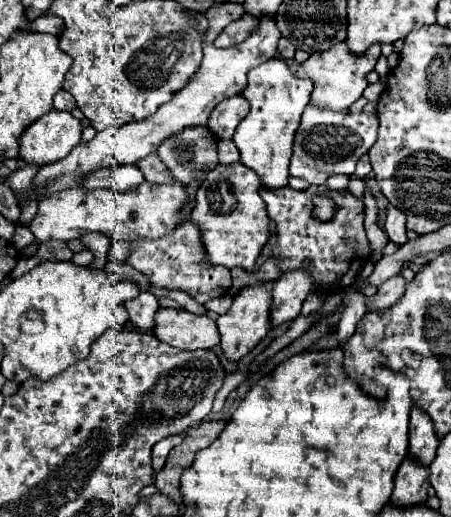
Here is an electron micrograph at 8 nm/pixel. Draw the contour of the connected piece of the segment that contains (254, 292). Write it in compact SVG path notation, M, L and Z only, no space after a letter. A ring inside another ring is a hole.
M264 280L264 282L256 282L252 286L244 286L238 296L234 298L232 308L228 310L228 314L219 316L218 330L222 336L222 348L228 360L240 360L244 354L248 354L270 330L270 308L272 308L272 288L274 282Z

